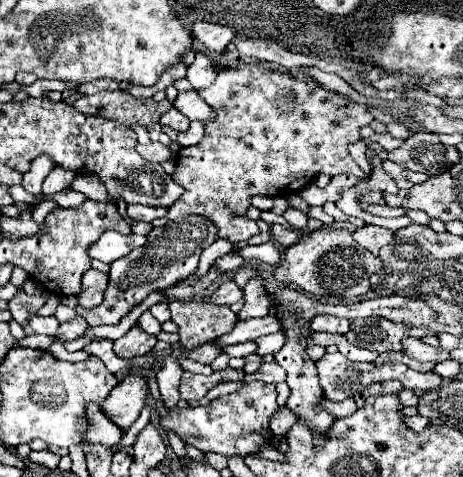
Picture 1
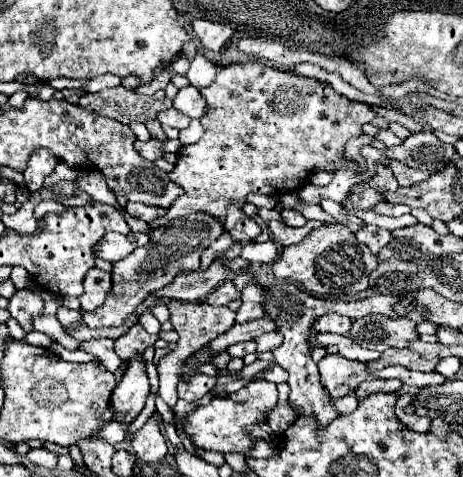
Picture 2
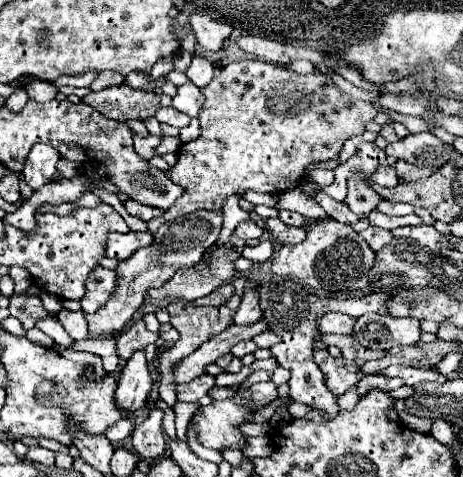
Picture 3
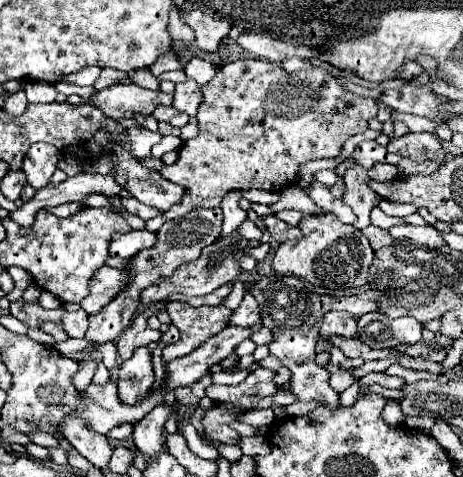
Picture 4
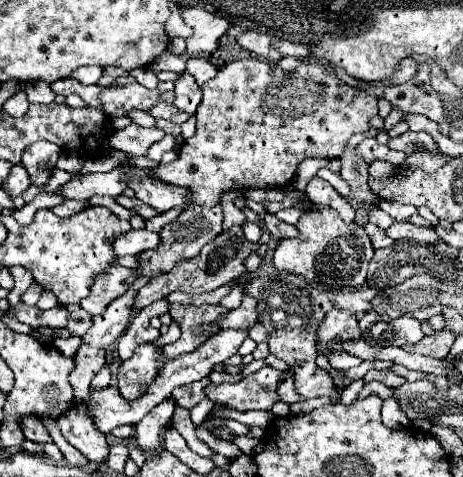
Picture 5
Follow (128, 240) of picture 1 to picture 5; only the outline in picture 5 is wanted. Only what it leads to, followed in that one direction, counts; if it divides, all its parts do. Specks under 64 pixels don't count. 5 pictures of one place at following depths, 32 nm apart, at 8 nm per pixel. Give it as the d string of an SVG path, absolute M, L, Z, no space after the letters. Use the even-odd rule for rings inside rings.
M130 230L122 236L116 236L112 248L116 256L138 256L140 252L160 244L160 236L148 230Z

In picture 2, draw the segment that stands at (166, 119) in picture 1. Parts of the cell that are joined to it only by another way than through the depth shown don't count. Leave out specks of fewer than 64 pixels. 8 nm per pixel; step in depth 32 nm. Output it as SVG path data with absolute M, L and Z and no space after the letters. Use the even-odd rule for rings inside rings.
M170 108L170 110L164 110L164 112L158 114L158 122L160 122L162 126L172 126L172 128L184 130L184 128L188 128L190 118L188 118L186 114L178 112L176 108Z

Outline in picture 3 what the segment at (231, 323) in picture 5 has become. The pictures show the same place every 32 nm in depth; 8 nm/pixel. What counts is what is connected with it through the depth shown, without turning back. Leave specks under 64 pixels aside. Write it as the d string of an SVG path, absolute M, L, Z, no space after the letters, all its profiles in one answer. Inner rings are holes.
M246 286L244 288L244 300L240 304L240 308L236 310L234 316L234 324L252 324L256 320L262 318L262 310L260 310L260 294L256 286Z

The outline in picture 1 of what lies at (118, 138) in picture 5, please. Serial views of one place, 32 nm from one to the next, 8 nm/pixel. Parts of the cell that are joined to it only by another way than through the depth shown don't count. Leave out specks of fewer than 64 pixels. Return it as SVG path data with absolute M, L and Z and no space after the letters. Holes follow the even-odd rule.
M152 142L152 144L148 144L148 146L138 144L136 150L138 150L146 160L150 160L150 162L168 162L168 160L174 158L172 150L166 148L166 146L162 146L160 142Z

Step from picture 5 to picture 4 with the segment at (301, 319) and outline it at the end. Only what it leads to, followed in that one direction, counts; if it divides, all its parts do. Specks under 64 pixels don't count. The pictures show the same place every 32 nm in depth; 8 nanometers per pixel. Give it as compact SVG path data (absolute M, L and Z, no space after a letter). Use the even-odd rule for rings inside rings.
M292 276L286 278L276 278L276 280L260 280L252 286L252 294L256 296L260 304L260 316L262 324L274 334L274 342L270 344L270 354L274 354L282 366L286 366L292 372L290 378L290 392L296 396L296 400L318 400L322 406L336 410L338 408L338 396L328 388L328 372L320 368L314 358L316 358L316 342L318 342L318 328L320 320L326 312L330 310L344 310L352 312L354 318L378 310L378 300L382 292L368 290L358 296L320 296L312 290L302 280L296 280Z

